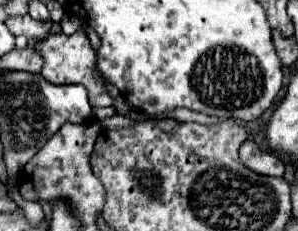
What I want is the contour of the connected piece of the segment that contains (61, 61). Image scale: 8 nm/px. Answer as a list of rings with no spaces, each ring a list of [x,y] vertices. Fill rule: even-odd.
[[[83,29],[75,31],[73,35],[49,35],[47,41],[43,41],[41,45],[37,45],[37,51],[41,53],[41,57],[45,59],[43,71],[41,75],[55,85],[65,85],[65,83],[79,83],[87,89],[89,93],[89,103],[93,107],[107,107],[113,105],[113,97],[109,95],[109,89],[105,87],[103,79],[97,75],[97,53],[89,43],[89,37]]]

